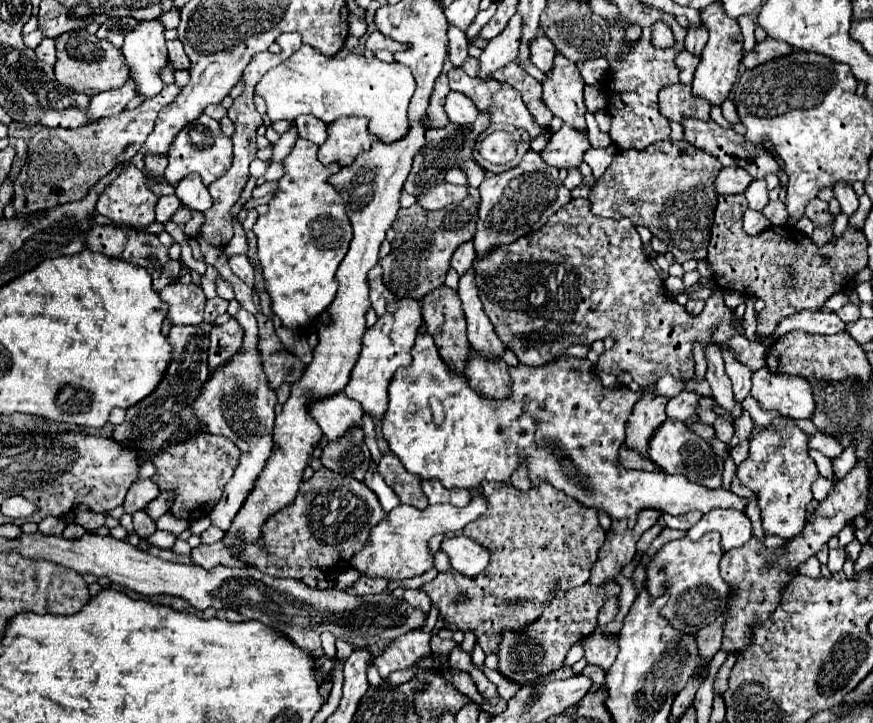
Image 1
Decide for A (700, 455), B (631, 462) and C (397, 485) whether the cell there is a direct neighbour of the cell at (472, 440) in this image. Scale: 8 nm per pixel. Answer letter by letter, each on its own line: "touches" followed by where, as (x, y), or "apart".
A: touches (686, 478)
B: touches (631, 469)
C: touches (404, 466)

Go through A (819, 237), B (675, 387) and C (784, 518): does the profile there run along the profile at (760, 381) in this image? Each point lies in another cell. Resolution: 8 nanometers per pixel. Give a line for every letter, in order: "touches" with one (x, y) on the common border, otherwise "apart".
A: apart
B: apart
C: touches (788, 417)

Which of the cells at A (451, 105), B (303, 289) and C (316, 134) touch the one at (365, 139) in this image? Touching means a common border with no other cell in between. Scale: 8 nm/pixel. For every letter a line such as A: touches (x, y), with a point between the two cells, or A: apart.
A: apart
B: touches (326, 163)
C: touches (326, 136)

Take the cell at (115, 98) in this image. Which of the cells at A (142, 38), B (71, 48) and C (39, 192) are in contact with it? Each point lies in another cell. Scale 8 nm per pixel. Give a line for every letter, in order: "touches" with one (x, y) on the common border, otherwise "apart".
A: touches (134, 85)
B: touches (111, 88)
C: touches (108, 116)

